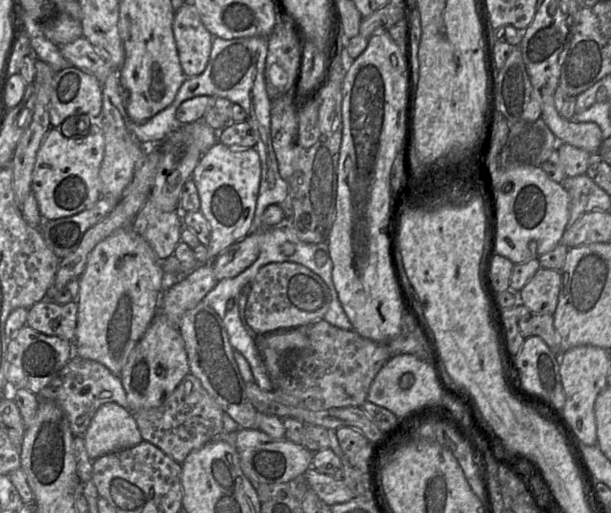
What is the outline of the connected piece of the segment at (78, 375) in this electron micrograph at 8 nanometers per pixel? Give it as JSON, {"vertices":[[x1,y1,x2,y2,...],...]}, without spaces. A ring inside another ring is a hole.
{"vertices":[[77,355,72,356,37,396,40,400,56,403,64,411,74,436,82,436,85,433,94,414,103,404,113,402,130,410,120,376,96,361]]}

